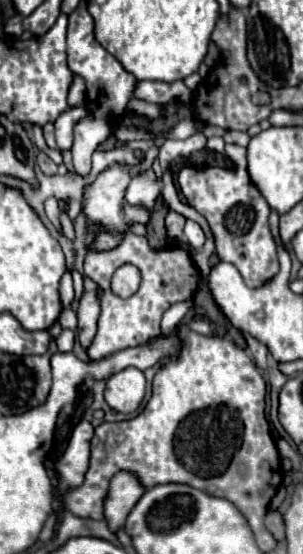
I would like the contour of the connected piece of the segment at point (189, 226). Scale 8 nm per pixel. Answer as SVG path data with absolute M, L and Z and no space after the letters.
M186 220L184 236L186 236L188 244L190 244L194 250L202 250L202 246L204 246L204 242L206 242L206 234L204 234L204 230L200 228L200 224L196 224L194 220Z

